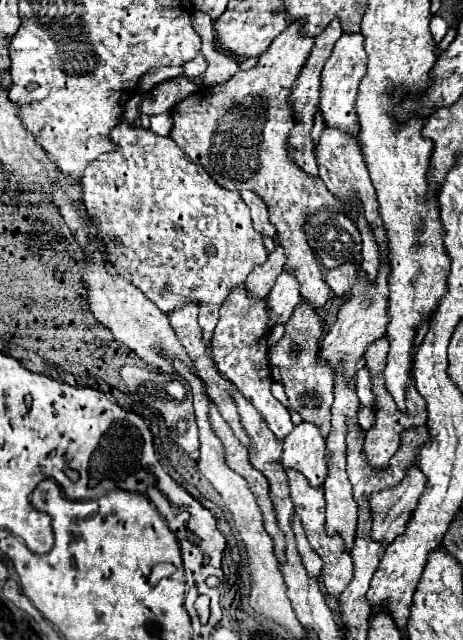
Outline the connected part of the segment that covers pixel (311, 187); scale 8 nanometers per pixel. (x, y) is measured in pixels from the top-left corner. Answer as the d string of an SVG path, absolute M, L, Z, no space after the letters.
M296 21L284 29L268 51L260 55L256 67L238 71L216 87L202 87L176 105L176 109L172 109L174 127L170 137L194 163L202 163L224 189L250 189L264 197L270 205L270 217L278 231L276 235L288 253L286 269L292 269L300 279L300 295L310 305L322 307L328 301L330 289L322 279L320 265L308 245L304 227L312 215L326 209L348 215L352 203L342 203L328 191L320 177L304 173L304 169L288 155L288 139L296 127L290 93L314 45L314 37L304 37L302 27L304 21Z

